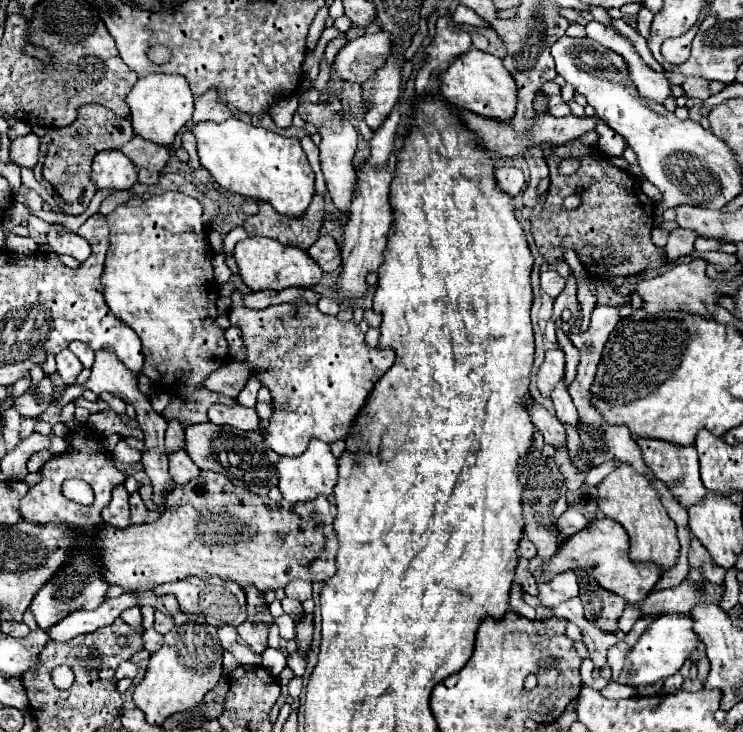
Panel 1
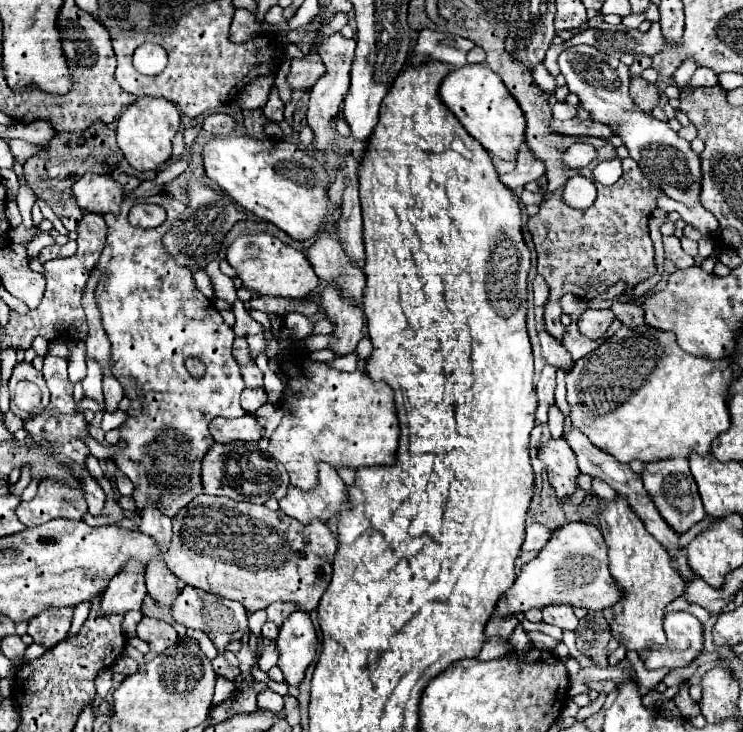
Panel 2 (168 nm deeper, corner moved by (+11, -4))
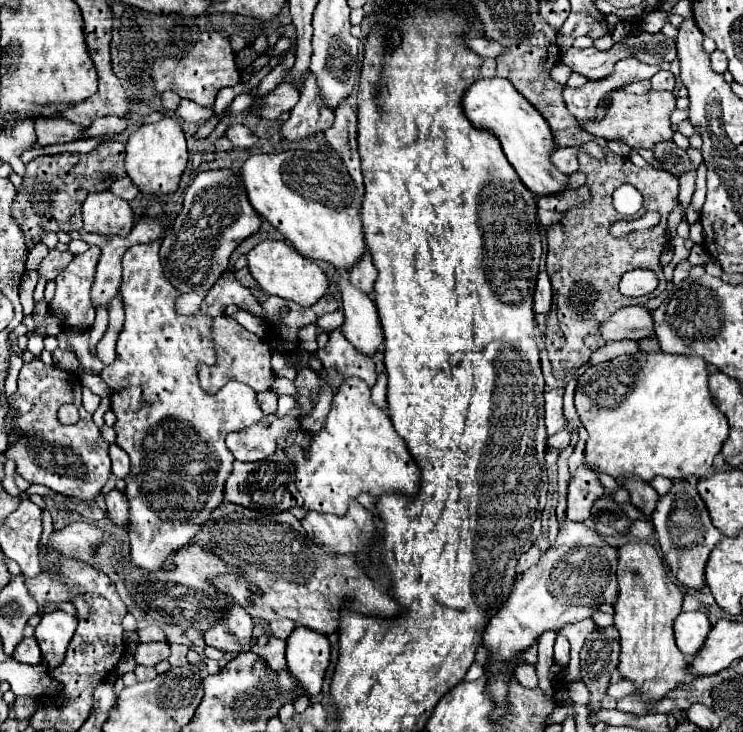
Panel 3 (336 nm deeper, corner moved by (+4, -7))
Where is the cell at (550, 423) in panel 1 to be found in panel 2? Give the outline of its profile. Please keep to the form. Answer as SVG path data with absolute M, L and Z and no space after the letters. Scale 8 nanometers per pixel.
M549 438L537 450L543 462L549 482L561 500L567 500L575 492L575 478L581 474L573 450L563 438Z

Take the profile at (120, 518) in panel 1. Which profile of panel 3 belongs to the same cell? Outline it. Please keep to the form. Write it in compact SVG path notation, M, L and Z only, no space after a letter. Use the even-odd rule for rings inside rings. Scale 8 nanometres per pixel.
M40 359L24 363L18 375L18 391L12 397L14 433L20 435L8 449L6 457L16 463L16 473L30 483L46 485L66 497L94 501L110 479L108 443L100 437L92 415L82 407L82 383L76 373L44 365ZM64 403L74 403L80 411L76 425L62 425L56 417Z

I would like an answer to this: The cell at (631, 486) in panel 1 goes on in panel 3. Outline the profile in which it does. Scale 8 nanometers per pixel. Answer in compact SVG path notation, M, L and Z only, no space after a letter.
M628 539L628 543L618 549L618 587L620 593L614 603L614 627L620 631L620 645L622 645L620 665L618 665L620 679L632 681L632 685L636 685L636 693L640 693L652 705L656 705L656 701L660 701L660 697L664 697L668 691L676 689L680 683L690 683L694 679L694 675L688 673L686 657L674 643L674 631L672 631L672 623L680 613L684 593L672 581L670 573L664 569L664 563L658 557L656 549L650 543L632 539Z

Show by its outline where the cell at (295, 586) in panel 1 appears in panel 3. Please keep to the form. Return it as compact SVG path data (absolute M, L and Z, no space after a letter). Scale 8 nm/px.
M280 619L280 621L272 621L272 637L278 639L288 639L288 635L294 631L294 623L290 619Z

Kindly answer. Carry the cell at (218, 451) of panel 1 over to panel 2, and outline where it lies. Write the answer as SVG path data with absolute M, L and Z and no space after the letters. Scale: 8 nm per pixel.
M213 442L205 458L201 460L201 484L205 494L229 496L233 500L245 500L253 504L265 504L271 498L283 498L289 486L287 470L281 462L273 460L257 442Z

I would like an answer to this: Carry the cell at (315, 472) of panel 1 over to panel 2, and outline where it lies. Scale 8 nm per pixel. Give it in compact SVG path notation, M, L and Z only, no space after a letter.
M317 462L317 466L317 486L313 490L305 492L289 486L287 494L279 500L279 508L303 524L307 524L311 518L325 522L329 516L339 512L341 504L347 502L345 484L339 474L329 464Z

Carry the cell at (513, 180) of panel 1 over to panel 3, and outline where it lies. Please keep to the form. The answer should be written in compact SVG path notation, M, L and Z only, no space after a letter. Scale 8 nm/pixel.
M560 147L552 155L552 163L562 173L576 173L578 171L578 147Z

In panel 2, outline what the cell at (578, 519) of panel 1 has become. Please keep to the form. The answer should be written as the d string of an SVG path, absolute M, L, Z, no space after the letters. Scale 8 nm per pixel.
M531 524L527 526L527 534L525 534L525 542L523 542L523 550L541 550L549 538L551 538L553 530L549 530L543 524Z

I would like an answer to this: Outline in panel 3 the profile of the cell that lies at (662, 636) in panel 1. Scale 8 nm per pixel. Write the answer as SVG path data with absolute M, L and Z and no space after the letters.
M692 611L692 613L680 613L674 619L674 635L676 635L676 645L678 649L692 657L702 645L706 635L710 633L710 621L706 613L702 611Z

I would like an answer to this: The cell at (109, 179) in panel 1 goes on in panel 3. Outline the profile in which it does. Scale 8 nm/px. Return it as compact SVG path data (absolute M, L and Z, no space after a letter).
M110 191L90 193L82 205L84 233L98 233L104 237L128 235L134 227L134 215L128 201Z

